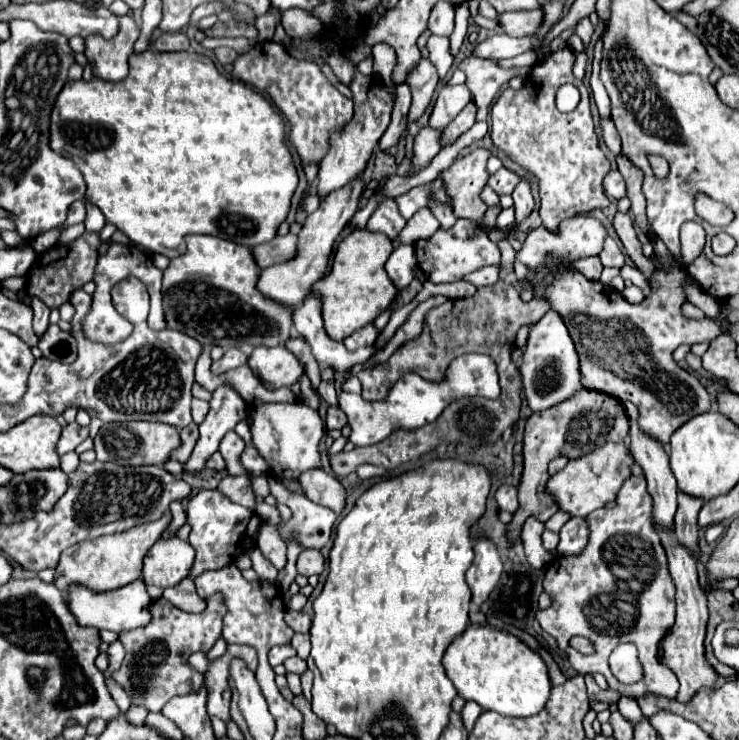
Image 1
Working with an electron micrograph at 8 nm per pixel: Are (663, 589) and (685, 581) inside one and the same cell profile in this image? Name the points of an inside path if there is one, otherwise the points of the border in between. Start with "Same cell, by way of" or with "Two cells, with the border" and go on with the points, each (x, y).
Two cells, with the border (657, 528), (662, 547), (669, 561), (669, 570), (676, 586), (675, 623), (661, 644), (661, 662), (671, 669)

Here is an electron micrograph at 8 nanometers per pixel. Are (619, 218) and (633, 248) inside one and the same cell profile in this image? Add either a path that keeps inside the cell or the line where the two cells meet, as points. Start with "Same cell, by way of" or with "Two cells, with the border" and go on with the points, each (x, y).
Same cell, by way of (626, 232)

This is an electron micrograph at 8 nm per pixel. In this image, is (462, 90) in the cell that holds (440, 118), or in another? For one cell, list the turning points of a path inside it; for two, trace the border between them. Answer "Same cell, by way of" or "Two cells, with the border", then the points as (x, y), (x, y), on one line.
Same cell, by way of (440, 99)

